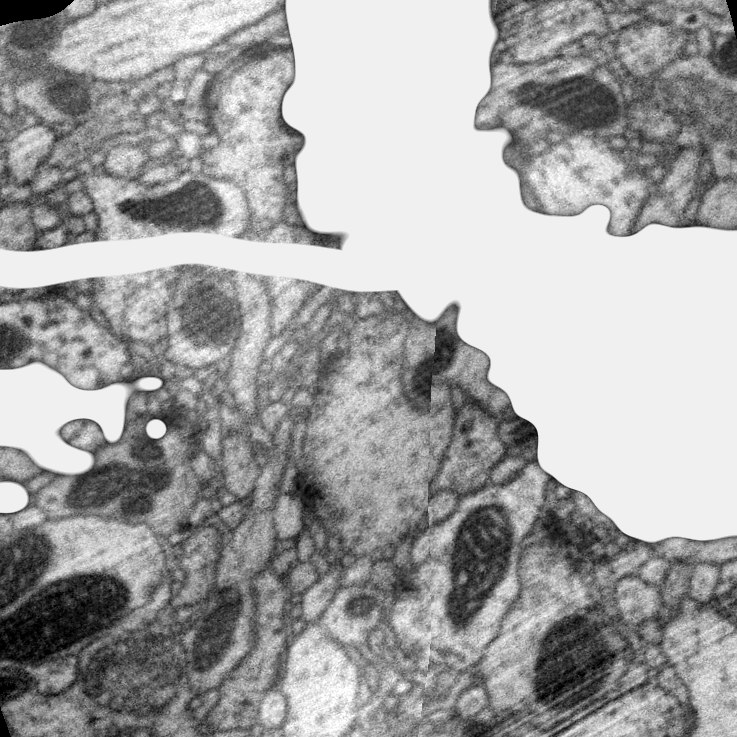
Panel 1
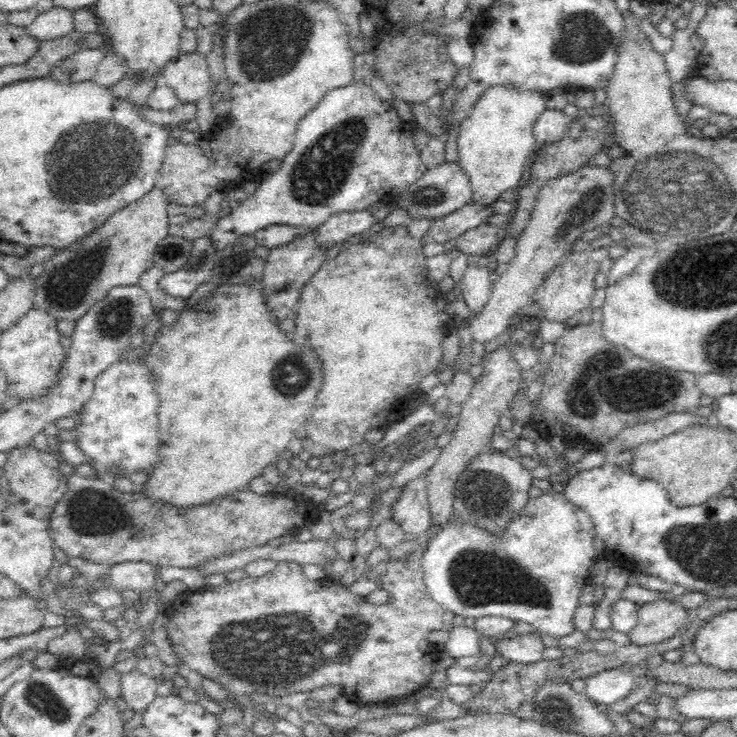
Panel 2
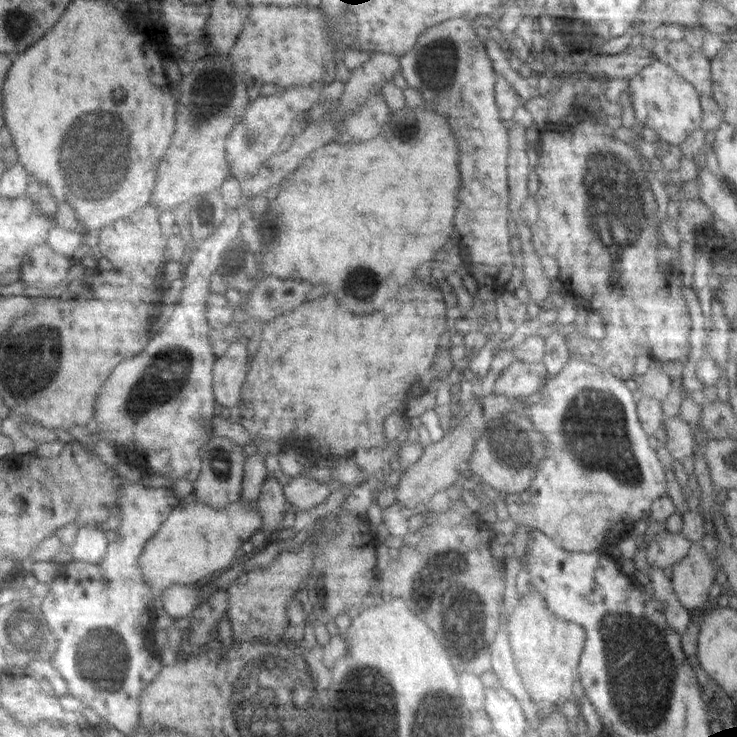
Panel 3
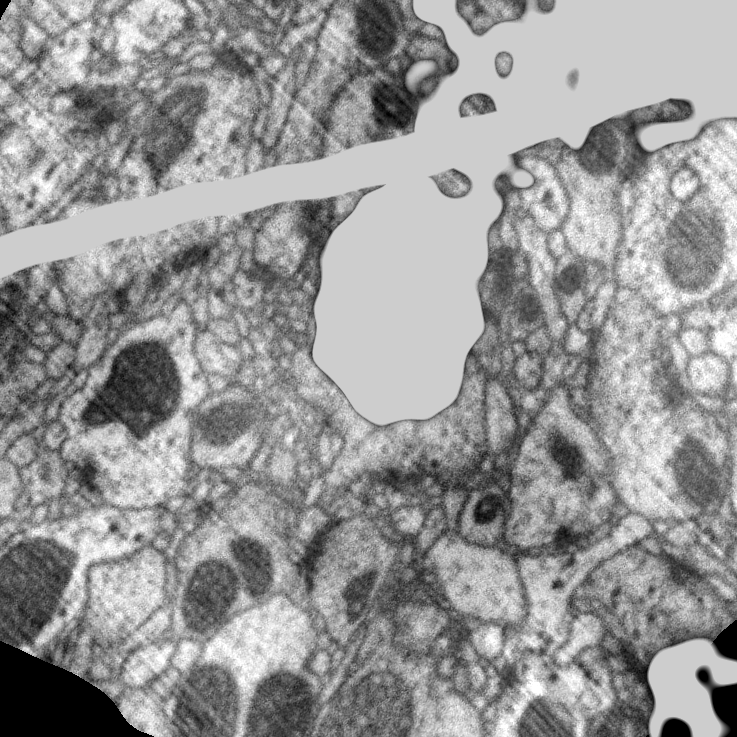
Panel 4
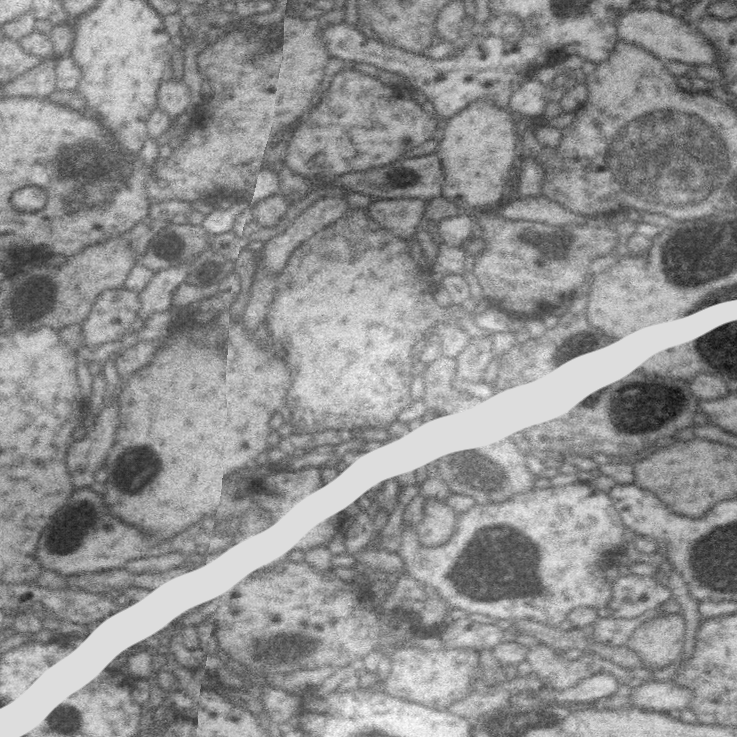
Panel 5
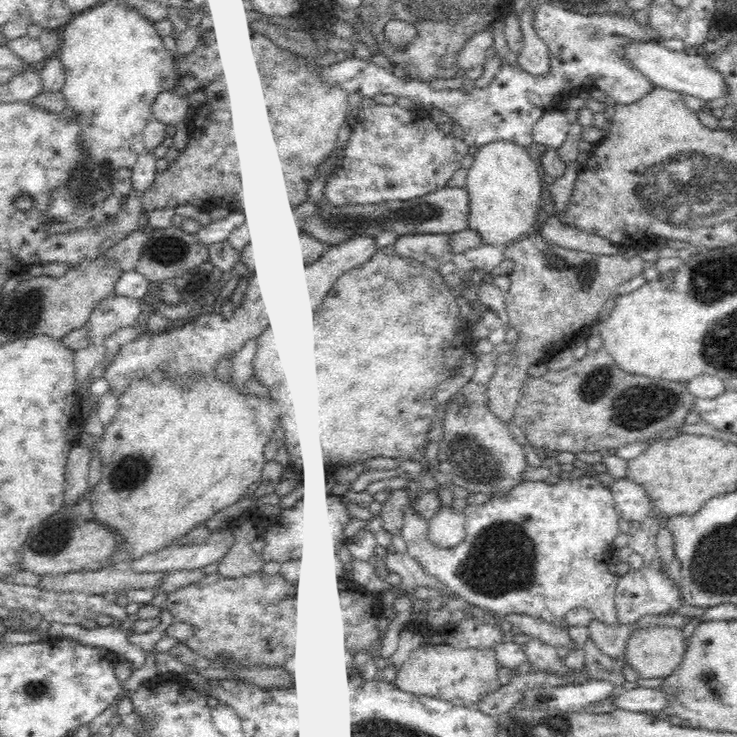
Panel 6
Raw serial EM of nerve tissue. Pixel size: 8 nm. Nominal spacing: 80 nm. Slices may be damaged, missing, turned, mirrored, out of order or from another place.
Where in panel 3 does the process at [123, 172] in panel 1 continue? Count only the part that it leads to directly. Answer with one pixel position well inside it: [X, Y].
[681, 442]

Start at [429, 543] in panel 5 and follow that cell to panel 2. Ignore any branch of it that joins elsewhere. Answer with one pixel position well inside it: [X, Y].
[411, 511]

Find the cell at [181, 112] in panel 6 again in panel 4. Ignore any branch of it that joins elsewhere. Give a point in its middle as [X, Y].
[707, 374]

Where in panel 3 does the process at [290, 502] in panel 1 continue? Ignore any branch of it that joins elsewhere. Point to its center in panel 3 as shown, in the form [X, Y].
[304, 493]

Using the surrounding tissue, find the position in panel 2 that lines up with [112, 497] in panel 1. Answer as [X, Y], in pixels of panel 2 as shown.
[634, 373]

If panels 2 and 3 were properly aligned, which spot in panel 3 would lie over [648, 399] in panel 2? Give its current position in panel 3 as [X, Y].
[469, 631]

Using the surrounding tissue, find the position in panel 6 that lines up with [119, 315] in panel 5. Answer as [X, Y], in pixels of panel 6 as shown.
[114, 319]

